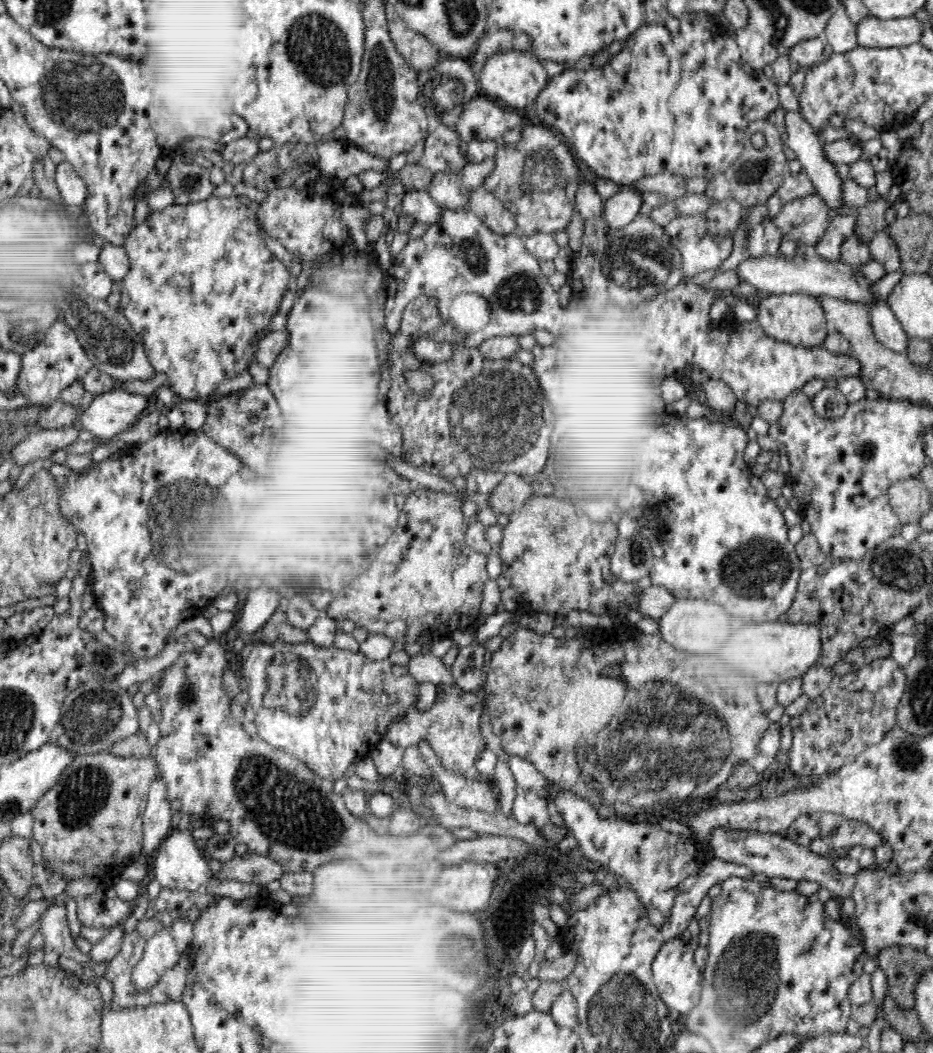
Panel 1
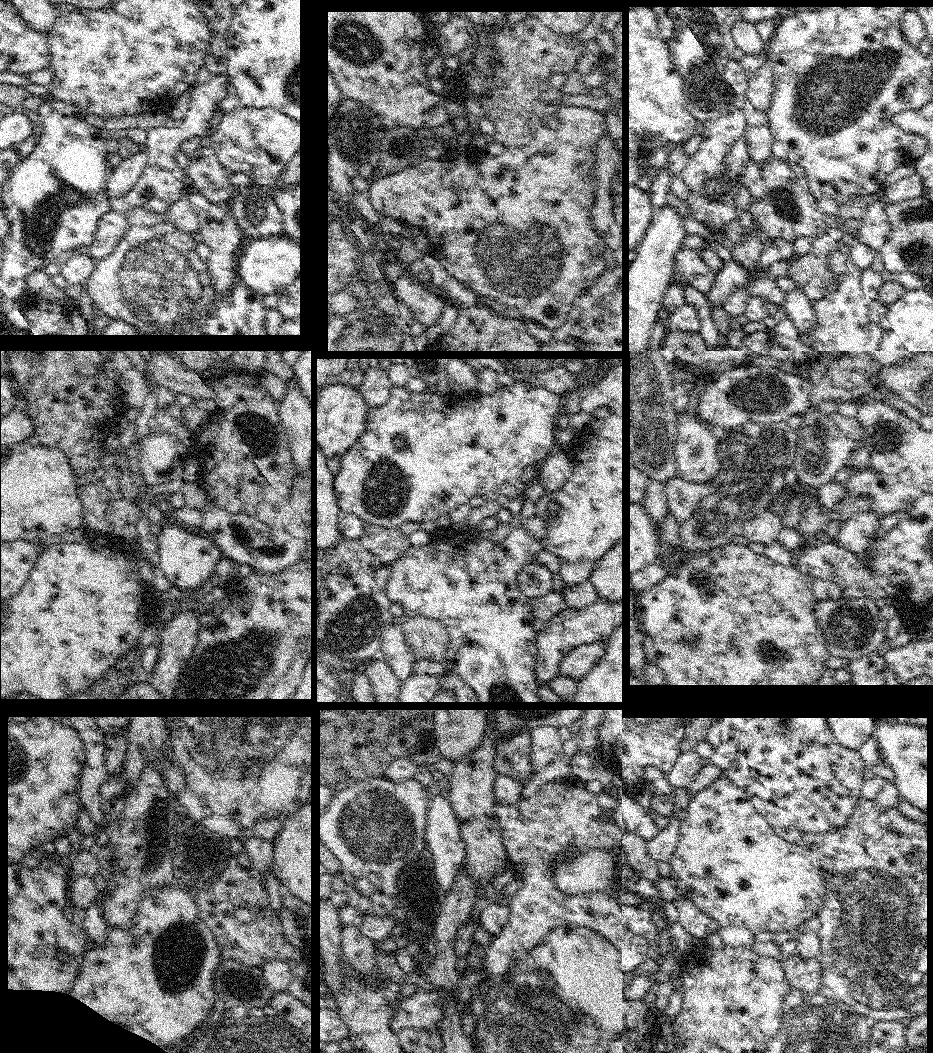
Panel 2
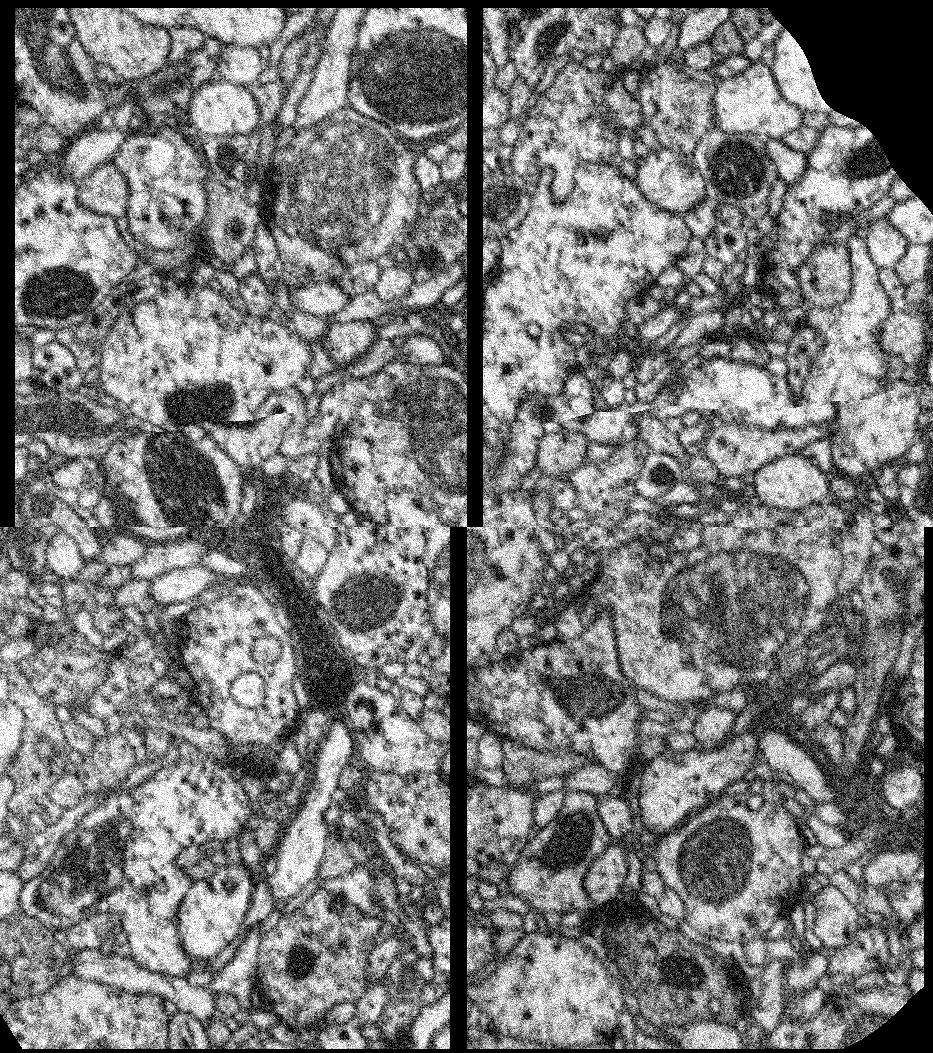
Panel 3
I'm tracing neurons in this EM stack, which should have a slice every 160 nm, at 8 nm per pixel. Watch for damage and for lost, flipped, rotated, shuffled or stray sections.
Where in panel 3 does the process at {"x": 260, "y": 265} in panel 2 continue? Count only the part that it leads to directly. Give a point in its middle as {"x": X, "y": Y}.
{"x": 217, "y": 109}

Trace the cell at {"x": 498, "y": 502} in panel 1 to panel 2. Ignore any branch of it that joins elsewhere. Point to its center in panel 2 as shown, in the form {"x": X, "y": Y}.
{"x": 803, "y": 975}

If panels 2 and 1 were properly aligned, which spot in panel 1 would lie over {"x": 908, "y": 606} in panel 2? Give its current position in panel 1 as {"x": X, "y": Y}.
{"x": 152, "y": 132}

